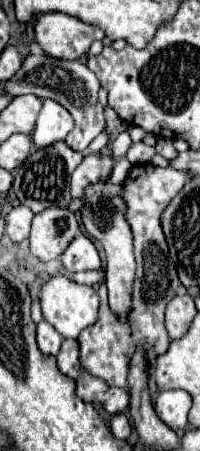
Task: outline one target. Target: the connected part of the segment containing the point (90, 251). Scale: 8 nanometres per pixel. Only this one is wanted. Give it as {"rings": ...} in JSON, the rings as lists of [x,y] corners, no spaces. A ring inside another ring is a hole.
{"rings":[[[79,233],[75,237],[75,241],[71,241],[71,245],[63,251],[61,263],[69,273],[99,269],[101,267],[101,259],[99,259],[99,253],[97,253],[95,245],[83,233]]]}

